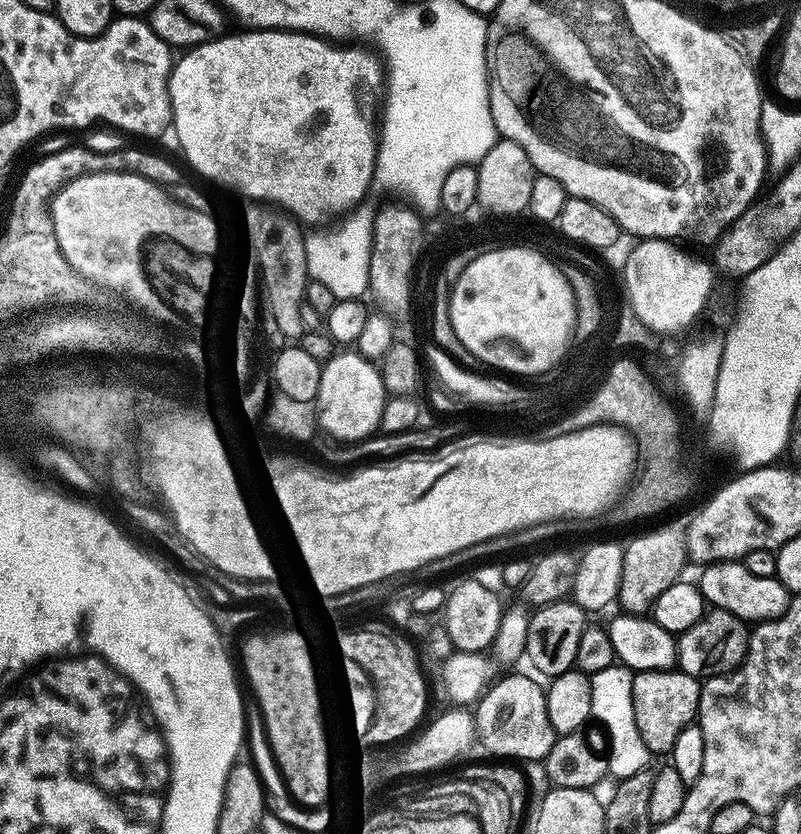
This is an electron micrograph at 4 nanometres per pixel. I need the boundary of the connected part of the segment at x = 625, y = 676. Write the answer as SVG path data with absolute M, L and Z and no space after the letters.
M619 662L606 666L606 670L591 673L592 678L592 714L604 723L608 736L612 739L612 753L606 759L611 775L616 778L632 776L649 767L650 753L638 728L634 712L634 673L631 668Z

